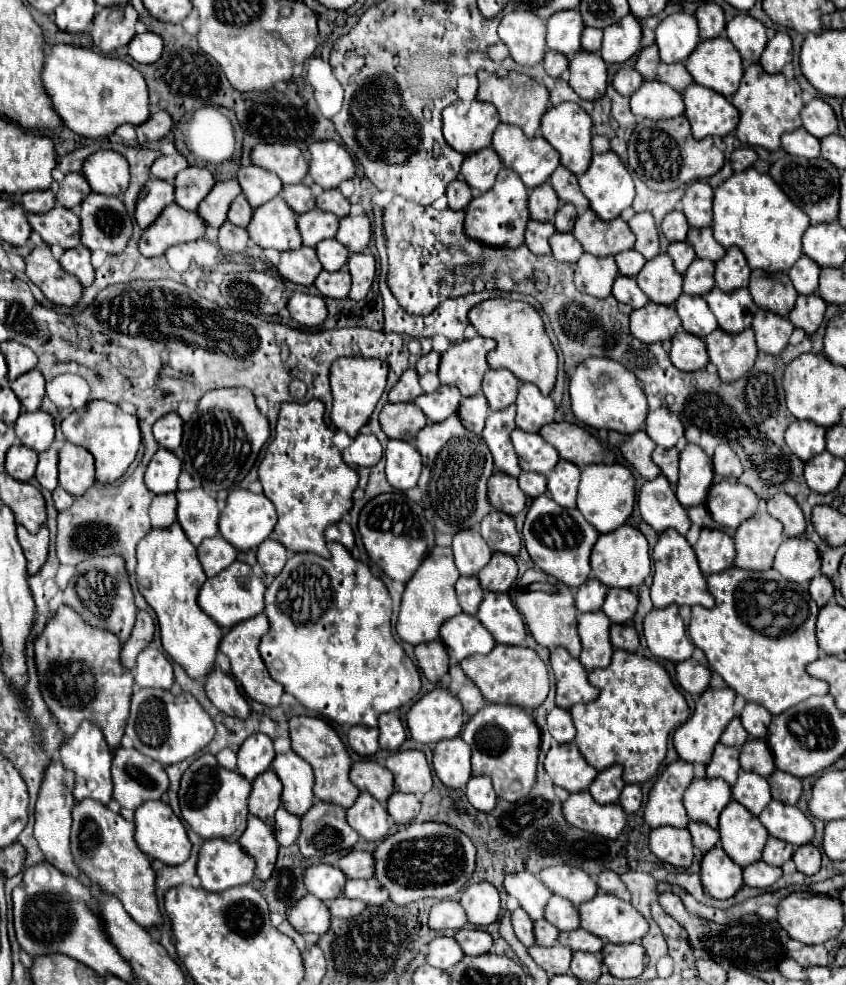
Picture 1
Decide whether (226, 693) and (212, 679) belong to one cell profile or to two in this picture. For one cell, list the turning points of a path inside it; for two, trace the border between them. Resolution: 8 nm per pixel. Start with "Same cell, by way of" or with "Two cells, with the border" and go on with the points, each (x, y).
Same cell, by way of (217, 689)

